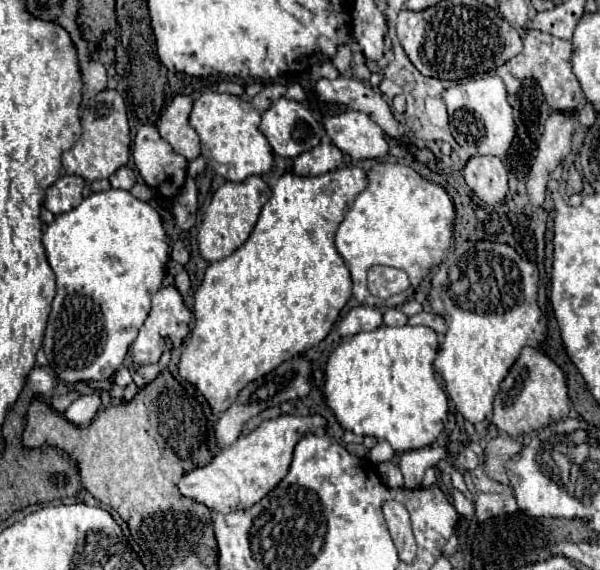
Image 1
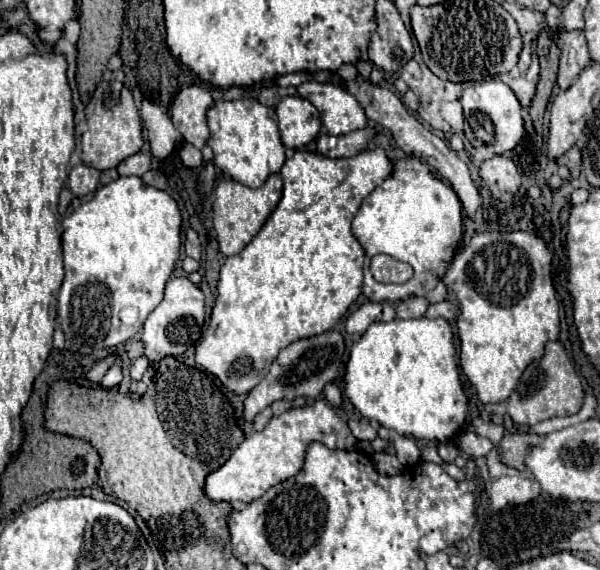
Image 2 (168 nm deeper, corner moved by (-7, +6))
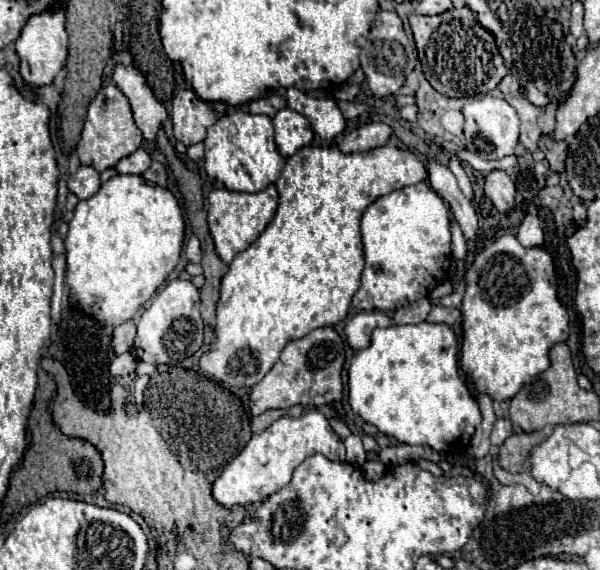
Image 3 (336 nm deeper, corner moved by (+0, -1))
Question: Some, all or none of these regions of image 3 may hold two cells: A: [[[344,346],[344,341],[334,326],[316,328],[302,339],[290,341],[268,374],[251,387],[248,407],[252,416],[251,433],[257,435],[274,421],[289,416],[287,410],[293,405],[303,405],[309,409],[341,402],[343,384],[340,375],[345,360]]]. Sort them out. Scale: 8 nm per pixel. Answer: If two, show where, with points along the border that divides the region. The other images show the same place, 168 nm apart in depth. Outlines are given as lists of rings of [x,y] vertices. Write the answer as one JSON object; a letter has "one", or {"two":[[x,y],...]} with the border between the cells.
{"A":{"two":[[286,410],[284,408],[269,409],[252,417]]}}

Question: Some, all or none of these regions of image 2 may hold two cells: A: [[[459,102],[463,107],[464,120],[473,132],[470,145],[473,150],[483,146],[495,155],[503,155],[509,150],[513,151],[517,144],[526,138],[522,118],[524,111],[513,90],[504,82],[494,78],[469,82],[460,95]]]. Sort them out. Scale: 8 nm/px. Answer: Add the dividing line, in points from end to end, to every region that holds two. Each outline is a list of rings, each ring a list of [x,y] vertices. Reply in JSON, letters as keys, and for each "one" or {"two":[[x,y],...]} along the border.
{"A":"one"}

